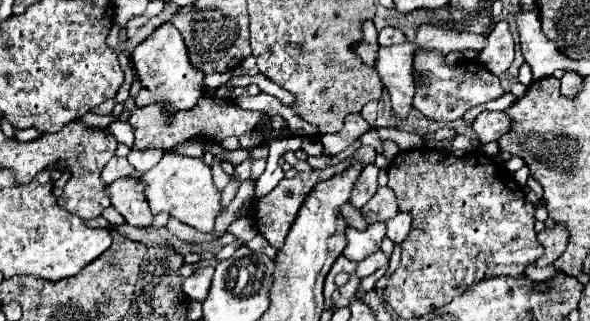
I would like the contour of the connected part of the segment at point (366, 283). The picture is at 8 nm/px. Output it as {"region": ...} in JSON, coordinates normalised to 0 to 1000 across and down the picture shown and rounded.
{"region":[[[653,826],[644,841],[637,844],[634,854],[627,857],[624,866],[615,866],[610,872],[607,903],[615,916],[622,907],[631,903],[636,894],[636,882],[644,863],[651,860],[659,826]]]}

